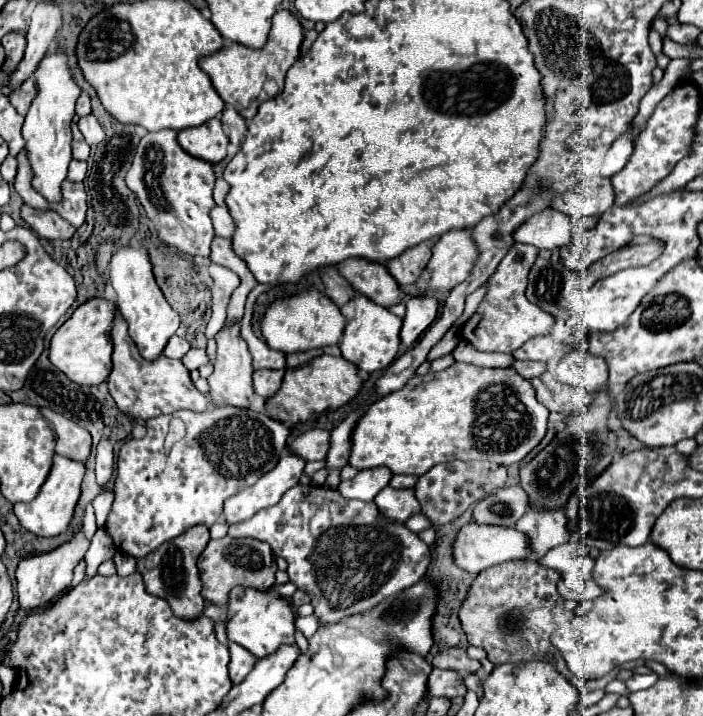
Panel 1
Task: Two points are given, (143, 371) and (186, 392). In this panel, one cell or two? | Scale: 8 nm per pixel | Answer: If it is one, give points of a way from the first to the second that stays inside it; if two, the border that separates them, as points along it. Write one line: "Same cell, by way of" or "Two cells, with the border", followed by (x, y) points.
Same cell, by way of (172, 380)

